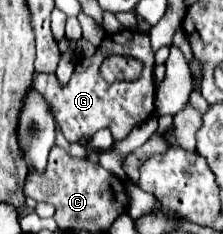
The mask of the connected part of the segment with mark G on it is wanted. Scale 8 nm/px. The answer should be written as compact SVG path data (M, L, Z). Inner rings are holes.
M124 28L108 36L108 42L114 44L114 50L108 50L108 54L130 56L144 64L138 80L114 84L104 82L104 78L100 76L100 64L106 60L106 42L102 42L92 56L82 56L76 60L74 74L66 88L60 86L54 73L40 73L34 78L34 88L46 98L46 102L50 102L50 110L54 110L56 122L70 142L78 142L82 136L92 136L100 128L110 128L114 132L114 140L120 142L130 134L134 126L142 124L154 112L154 52L150 48L148 34Z

